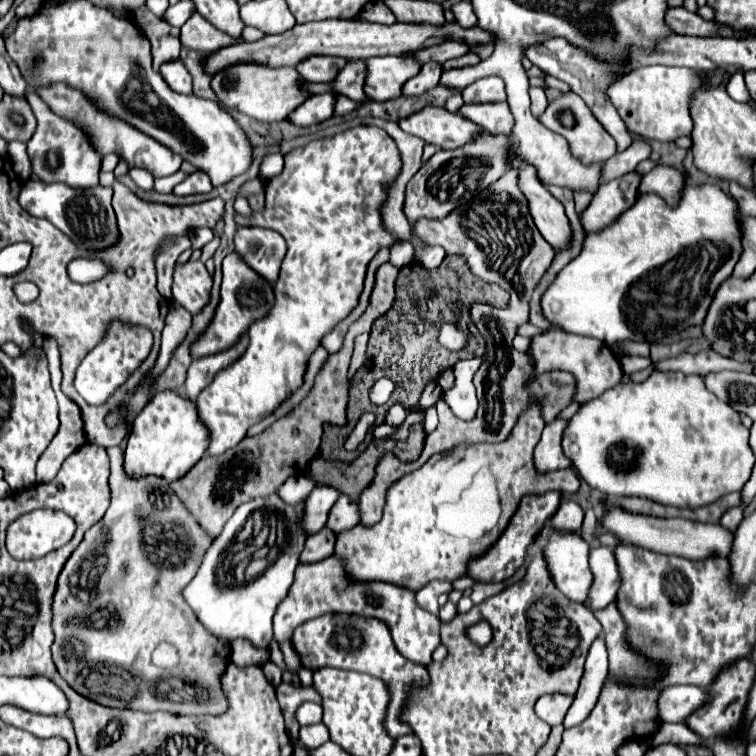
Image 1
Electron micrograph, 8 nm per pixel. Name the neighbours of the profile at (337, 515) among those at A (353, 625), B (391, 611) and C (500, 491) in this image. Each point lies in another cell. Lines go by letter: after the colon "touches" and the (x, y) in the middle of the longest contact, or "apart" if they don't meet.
A: apart
B: apart
C: touches (348, 529)

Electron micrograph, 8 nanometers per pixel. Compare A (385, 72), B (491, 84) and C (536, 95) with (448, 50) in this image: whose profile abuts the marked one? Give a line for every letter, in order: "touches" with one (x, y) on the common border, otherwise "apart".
A: touches (416, 59)
B: apart
C: apart

